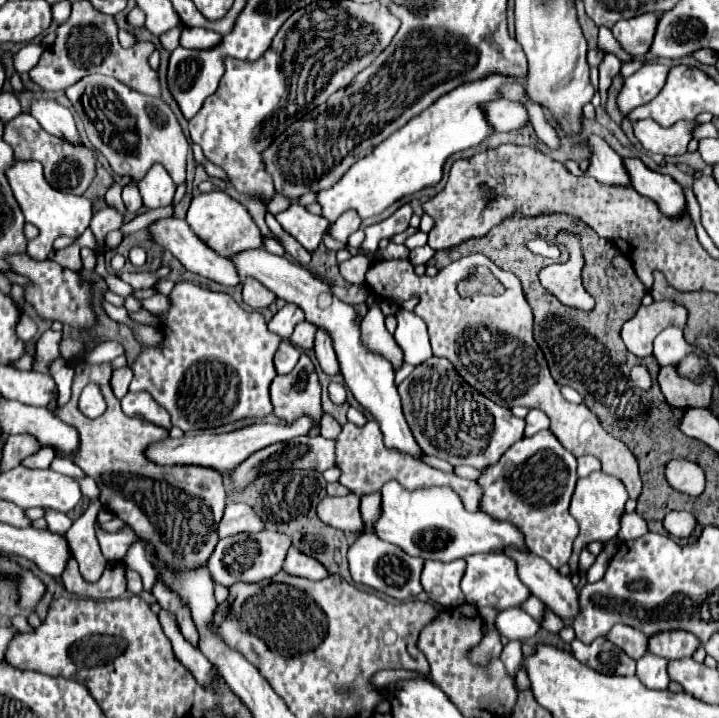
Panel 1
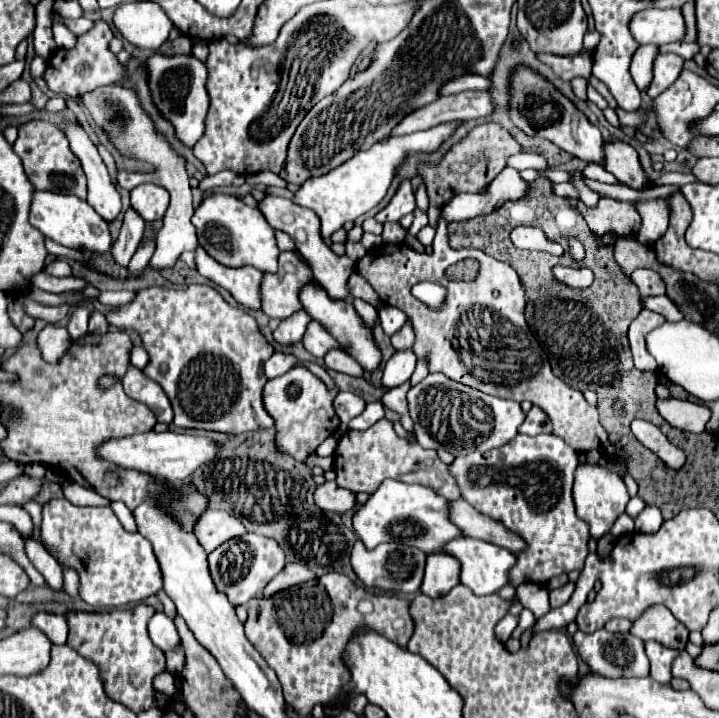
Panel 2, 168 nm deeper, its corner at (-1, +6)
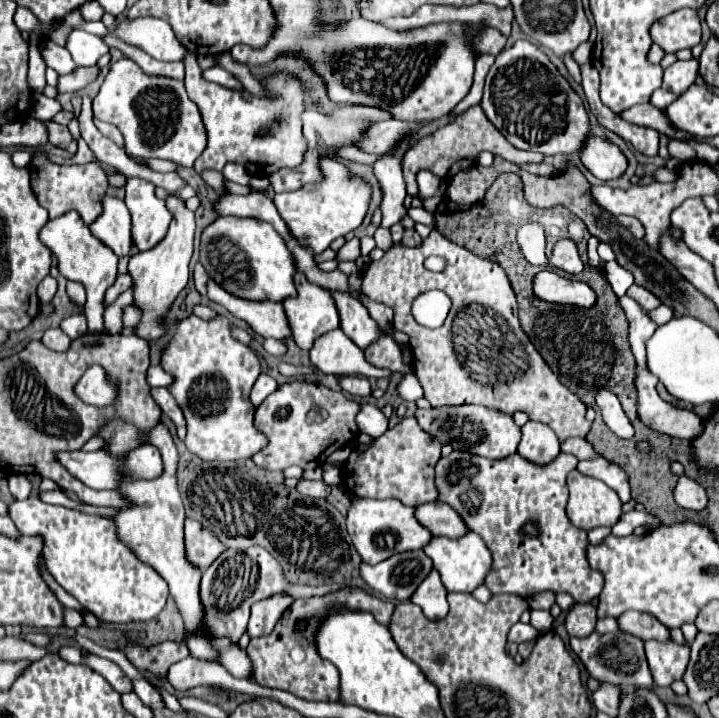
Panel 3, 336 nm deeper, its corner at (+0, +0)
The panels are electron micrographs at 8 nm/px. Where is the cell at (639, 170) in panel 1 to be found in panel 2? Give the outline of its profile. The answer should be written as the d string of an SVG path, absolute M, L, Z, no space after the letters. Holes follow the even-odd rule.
M605 142L605 160L603 168L611 172L619 182L627 184L629 188L643 188L647 176L639 164L639 156L633 146L625 142Z

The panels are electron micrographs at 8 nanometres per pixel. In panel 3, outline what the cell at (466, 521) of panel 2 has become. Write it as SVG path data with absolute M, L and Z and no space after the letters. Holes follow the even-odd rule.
M436 500L428 504L420 504L416 508L416 518L420 524L424 524L434 536L448 536L448 538L460 538L466 536L470 530L460 520L458 512L454 512L448 504Z

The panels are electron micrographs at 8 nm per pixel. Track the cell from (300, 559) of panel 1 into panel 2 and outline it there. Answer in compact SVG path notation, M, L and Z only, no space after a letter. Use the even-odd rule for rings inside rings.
M287 564L285 570L283 570L281 574L277 574L277 576L265 586L265 590L261 592L259 598L271 598L271 596L275 596L275 594L281 592L281 590L287 590L287 588L291 588L291 586L295 586L295 584L309 582L309 580L313 580L313 578L315 578L315 574L313 574L307 566Z

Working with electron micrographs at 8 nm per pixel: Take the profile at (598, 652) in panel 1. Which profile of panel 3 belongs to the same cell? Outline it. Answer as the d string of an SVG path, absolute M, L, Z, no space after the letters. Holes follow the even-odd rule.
M592 632L586 638L570 638L574 654L582 660L592 678L612 684L634 684L634 686L652 686L652 676L644 656L644 642L626 632L616 634L598 634Z

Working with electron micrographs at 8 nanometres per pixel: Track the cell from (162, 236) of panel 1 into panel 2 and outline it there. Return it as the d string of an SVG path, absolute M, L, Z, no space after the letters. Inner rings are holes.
M201 248L195 250L195 262L201 276L225 288L239 304L251 310L261 310L263 274L259 270L253 270L249 266L245 266L245 270L229 270L227 266L213 262L213 258L209 258L209 254L205 254Z

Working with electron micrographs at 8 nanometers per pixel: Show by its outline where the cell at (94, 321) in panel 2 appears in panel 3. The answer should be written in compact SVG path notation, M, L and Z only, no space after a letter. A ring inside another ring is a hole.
M66 212L66 216L48 220L48 224L44 224L44 228L40 230L40 240L50 248L50 252L60 262L60 274L68 280L76 280L86 286L88 300L84 306L84 314L88 318L88 332L102 332L104 330L102 300L106 288L112 286L116 280L118 256L106 244L100 244L100 240L92 236L90 228L84 224L84 220L80 220L78 212Z

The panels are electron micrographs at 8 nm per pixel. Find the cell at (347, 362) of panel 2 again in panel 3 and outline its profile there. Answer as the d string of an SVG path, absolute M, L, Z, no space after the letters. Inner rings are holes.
M342 376L338 378L342 390L356 394L356 396L368 396L370 394L370 382L364 376Z

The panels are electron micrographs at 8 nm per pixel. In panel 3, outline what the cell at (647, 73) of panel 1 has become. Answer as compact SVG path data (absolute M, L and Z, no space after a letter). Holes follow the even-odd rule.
M676 60L672 66L664 70L662 88L674 94L682 94L694 84L696 76L698 76L698 60L688 60L688 62Z

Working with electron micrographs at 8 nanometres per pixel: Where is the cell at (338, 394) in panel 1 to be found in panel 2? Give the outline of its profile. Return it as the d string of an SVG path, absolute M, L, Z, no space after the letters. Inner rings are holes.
M339 392L335 398L335 410L341 418L341 424L347 424L351 418L359 416L365 410L365 400L353 392Z

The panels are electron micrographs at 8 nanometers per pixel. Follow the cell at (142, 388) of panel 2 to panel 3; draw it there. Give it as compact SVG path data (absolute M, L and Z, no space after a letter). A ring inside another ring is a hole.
M152 388L152 398L156 398L156 404L160 406L162 414L166 414L178 428L184 426L184 416L182 410L178 408L176 400L172 398L172 394L166 388Z

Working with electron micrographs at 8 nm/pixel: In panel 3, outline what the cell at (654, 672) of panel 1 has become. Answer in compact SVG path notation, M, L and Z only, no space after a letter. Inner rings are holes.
M646 642L646 658L656 686L670 686L684 676L690 658L690 646L676 642Z

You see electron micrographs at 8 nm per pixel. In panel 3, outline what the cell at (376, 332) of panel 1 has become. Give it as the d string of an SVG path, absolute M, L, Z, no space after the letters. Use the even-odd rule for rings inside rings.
M404 374L396 386L396 392L400 394L402 400L418 400L422 398L422 388L416 380L414 374Z

